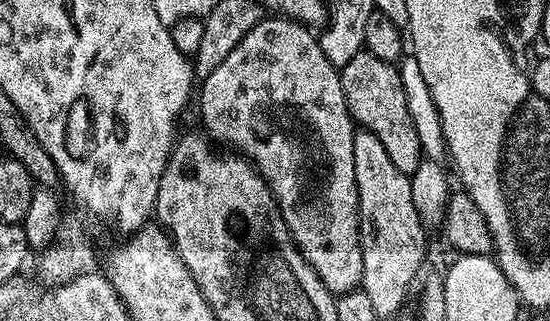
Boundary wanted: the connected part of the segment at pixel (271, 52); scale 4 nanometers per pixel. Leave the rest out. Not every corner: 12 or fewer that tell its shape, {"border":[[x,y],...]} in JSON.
{"border":[[304,23],[200,84],[334,296],[360,288],[355,124]]}

